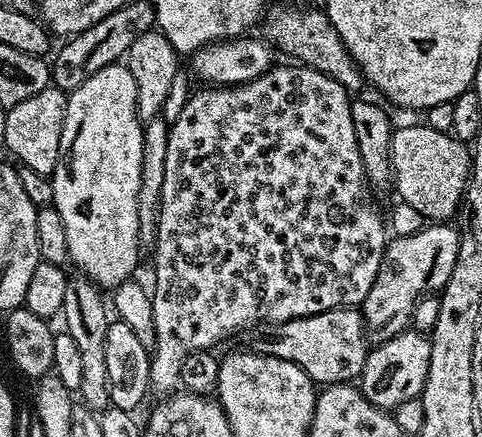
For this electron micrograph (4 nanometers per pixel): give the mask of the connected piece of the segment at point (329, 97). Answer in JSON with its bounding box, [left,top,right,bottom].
[150,65,388,396]

